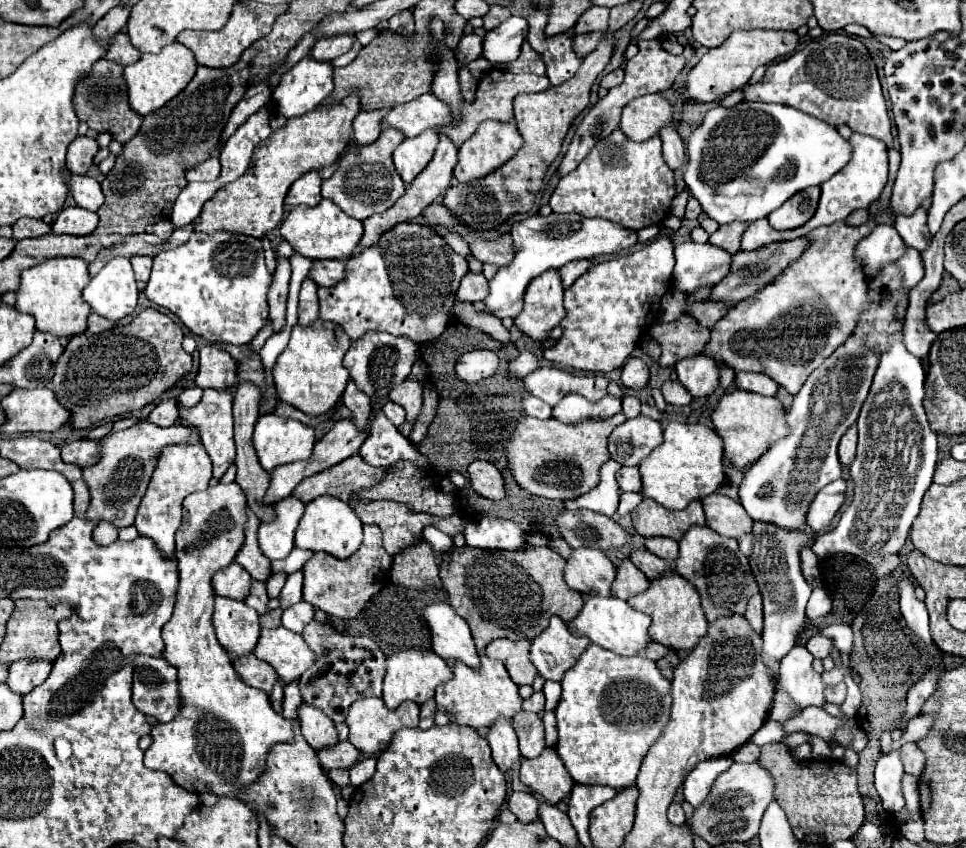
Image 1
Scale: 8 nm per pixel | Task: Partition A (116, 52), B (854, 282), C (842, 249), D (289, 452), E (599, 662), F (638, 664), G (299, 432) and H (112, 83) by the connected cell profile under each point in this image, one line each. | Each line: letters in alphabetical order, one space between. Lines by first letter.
A
B C
D G
E F
H

